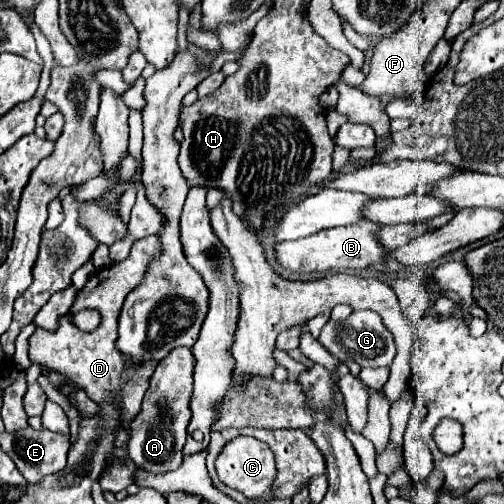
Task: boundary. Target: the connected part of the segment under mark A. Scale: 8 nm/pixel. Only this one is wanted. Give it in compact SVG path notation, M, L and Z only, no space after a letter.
M188 346L174 348L152 374L150 388L144 396L140 414L130 424L128 456L146 472L162 474L176 470L182 464L182 446L186 440L186 426L190 422L190 398L194 388L194 354Z

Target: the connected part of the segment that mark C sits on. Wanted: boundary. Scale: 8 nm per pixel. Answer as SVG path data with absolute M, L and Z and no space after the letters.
M238 436L234 440L230 440L224 450L220 452L220 456L216 458L216 472L218 472L218 478L226 484L226 486L232 486L236 490L240 490L242 494L248 496L248 500L256 500L256 498L266 498L268 492L270 492L270 486L272 486L272 480L276 476L276 466L274 466L274 454L272 450L252 438L252 436Z

